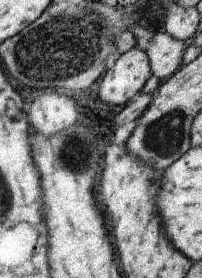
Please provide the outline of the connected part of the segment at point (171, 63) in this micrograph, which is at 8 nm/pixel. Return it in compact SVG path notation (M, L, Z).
M154 33L151 45L146 51L151 74L158 80L172 77L183 65L186 48L183 42L167 33Z

